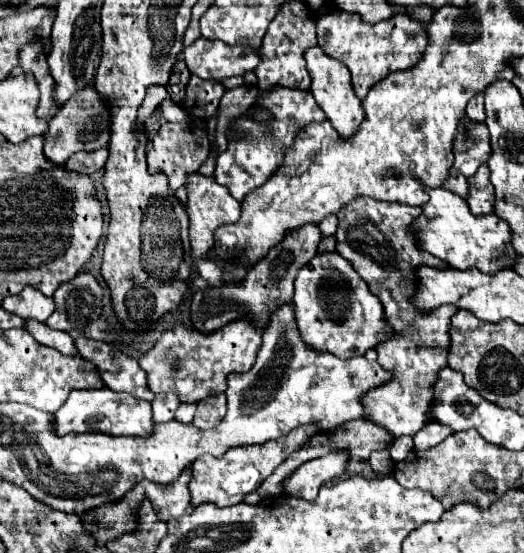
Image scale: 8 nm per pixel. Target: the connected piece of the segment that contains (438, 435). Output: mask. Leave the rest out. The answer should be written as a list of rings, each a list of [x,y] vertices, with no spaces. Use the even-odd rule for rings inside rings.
[[[435,421],[427,423],[415,437],[413,437],[413,445],[415,449],[429,449],[429,447],[435,447],[437,443],[441,443],[447,435],[451,433],[449,427],[443,427]]]

